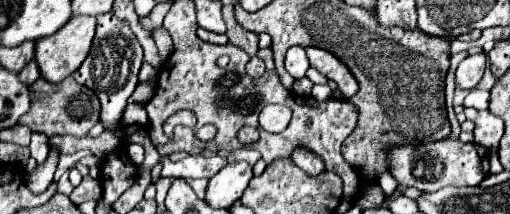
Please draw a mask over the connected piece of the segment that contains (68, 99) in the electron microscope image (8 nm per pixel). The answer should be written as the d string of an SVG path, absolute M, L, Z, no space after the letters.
M68 76L60 84L50 84L44 78L38 78L32 84L32 94L36 94L36 98L32 100L32 108L18 122L22 126L28 126L32 132L34 130L44 132L46 136L70 134L70 136L82 138L100 120L100 100L98 100L98 96L90 88L78 84L72 76Z

